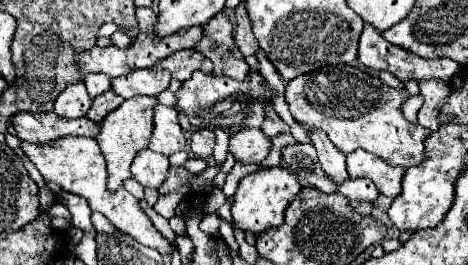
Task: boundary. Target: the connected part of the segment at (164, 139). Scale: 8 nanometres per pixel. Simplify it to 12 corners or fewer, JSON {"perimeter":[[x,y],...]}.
{"perimeter":[[157,105],[151,151],[169,157],[187,147],[175,107]]}

